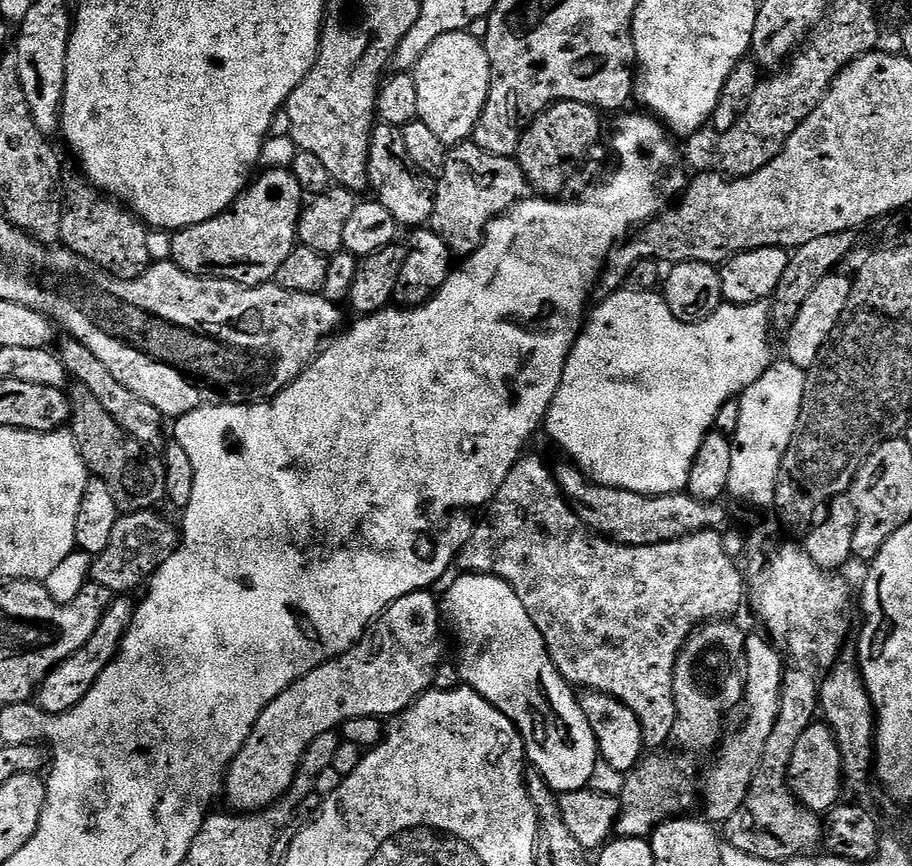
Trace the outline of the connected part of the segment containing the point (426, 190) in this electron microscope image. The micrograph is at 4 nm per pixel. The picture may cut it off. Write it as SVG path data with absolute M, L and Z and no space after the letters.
M380 122L372 129L368 182L375 199L386 206L390 214L394 214L397 225L404 227L405 224L408 230L416 230L431 221L436 201L436 180L410 162L410 154L406 154L406 142L402 142L402 131L392 124Z

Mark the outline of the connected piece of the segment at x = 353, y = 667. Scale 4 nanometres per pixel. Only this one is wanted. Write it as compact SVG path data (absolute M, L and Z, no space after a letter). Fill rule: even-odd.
M425 590L398 598L398 602L391 604L378 619L373 620L371 628L350 650L295 680L286 690L282 690L282 694L278 694L278 698L274 698L274 702L270 702L270 706L266 706L266 710L262 710L258 722L254 722L254 730L250 730L250 738L246 738L242 750L238 750L224 778L222 796L228 799L227 807L231 811L237 814L261 812L281 800L294 782L302 754L306 754L310 742L314 742L318 734L336 732L348 719L367 716L395 718L432 688L434 674L446 660L446 632L442 627L440 605L432 594Z

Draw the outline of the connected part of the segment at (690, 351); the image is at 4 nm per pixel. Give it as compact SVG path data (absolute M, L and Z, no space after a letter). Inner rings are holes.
M631 286L618 292L609 292L603 297L600 305L591 309L586 323L580 329L574 346L568 355L566 366L562 370L562 382L558 386L558 394L554 394L554 402L548 407L548 417L544 419L543 431L565 452L567 459L575 464L589 480L601 484L603 488L617 488L643 496L665 496L671 492L683 493L688 487L690 466L694 462L694 454L698 454L698 446L702 446L704 437L713 431L716 415L722 406L735 401L741 392L745 392L768 367L772 365L774 353L768 341L770 333L770 308L767 303L730 304L723 303L710 318L697 324L687 324L674 314L670 314L670 306L666 306L663 295L659 291L641 292Z

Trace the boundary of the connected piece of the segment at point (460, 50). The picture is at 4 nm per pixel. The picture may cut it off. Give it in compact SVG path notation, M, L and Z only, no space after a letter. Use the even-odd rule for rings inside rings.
M467 30L463 32L447 32L442 34L422 54L411 73L414 86L418 90L418 118L426 122L426 127L431 130L442 142L455 146L472 140L472 132L476 129L478 118L486 106L486 98L490 90L490 58L486 54L484 45L478 38L472 37Z

